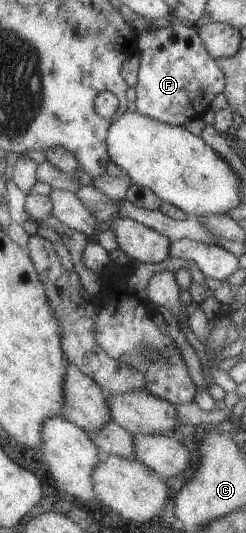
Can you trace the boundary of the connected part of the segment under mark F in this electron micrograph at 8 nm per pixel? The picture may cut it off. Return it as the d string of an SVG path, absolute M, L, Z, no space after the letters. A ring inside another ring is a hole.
M176 19L165 28L143 30L135 35L137 53L140 56L137 83L134 87L136 112L142 116L163 122L167 125L181 126L185 120L199 119L210 108L211 100L223 93L224 76L215 61L205 49L196 29L190 24L179 24Z

